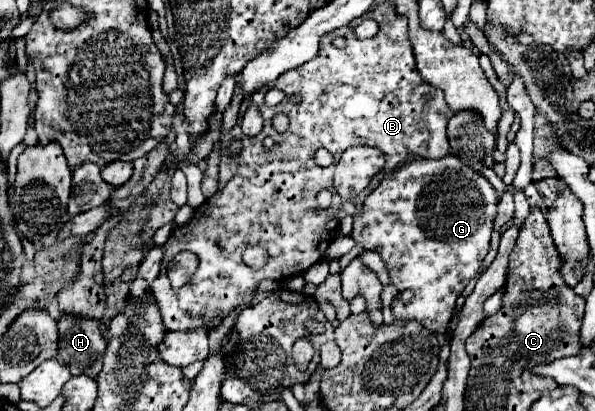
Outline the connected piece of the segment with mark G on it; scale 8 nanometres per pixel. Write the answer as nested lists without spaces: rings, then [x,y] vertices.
[[[453,155],[443,159],[413,159],[391,173],[391,177],[385,177],[381,185],[371,195],[367,195],[363,213],[355,217],[351,237],[367,251],[377,251],[383,257],[391,275],[391,285],[399,287],[399,291],[411,289],[415,293],[409,305],[397,303],[397,309],[393,309],[397,319],[415,319],[433,333],[445,333],[447,323],[453,317],[457,297],[477,275],[481,261],[489,253],[497,203],[499,197],[491,183]]]

